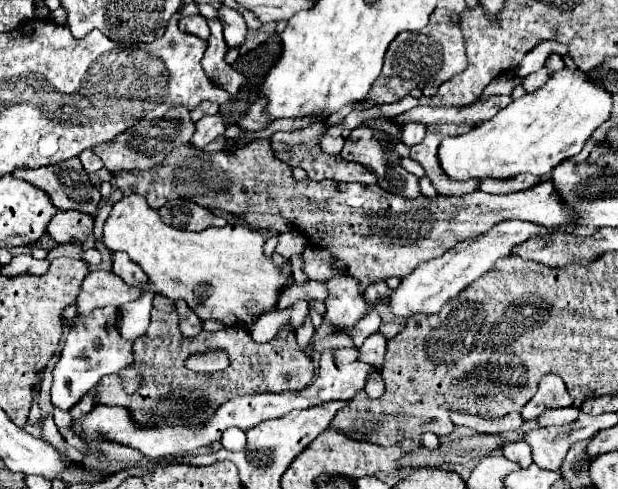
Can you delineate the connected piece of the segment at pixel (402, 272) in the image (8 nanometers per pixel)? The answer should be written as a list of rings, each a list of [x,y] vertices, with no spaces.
[[[270,139],[254,141],[234,153],[206,153],[202,149],[182,145],[176,147],[158,167],[146,171],[118,171],[116,187],[124,193],[138,193],[146,197],[152,209],[160,209],[170,199],[190,199],[208,209],[222,209],[228,213],[244,213],[244,211],[260,211],[260,213],[280,213],[290,225],[294,225],[300,233],[312,233],[312,243],[318,247],[328,249],[336,259],[344,261],[346,273],[360,281],[362,291],[368,283],[388,279],[388,277],[406,277],[410,275],[420,263],[426,263],[438,255],[450,251],[456,243],[464,239],[478,237],[494,223],[506,219],[520,219],[542,223],[546,227],[558,227],[558,223],[566,223],[570,219],[570,211],[562,207],[558,195],[554,195],[552,183],[544,181],[538,187],[510,193],[510,195],[490,195],[484,191],[472,191],[470,195],[436,195],[436,197],[418,197],[416,199],[416,215],[412,215],[412,201],[404,197],[396,197],[384,191],[378,185],[360,185],[360,183],[334,183],[330,179],[324,181],[296,181],[292,177],[292,169],[286,167],[280,159],[276,159],[274,151],[270,149]]]

